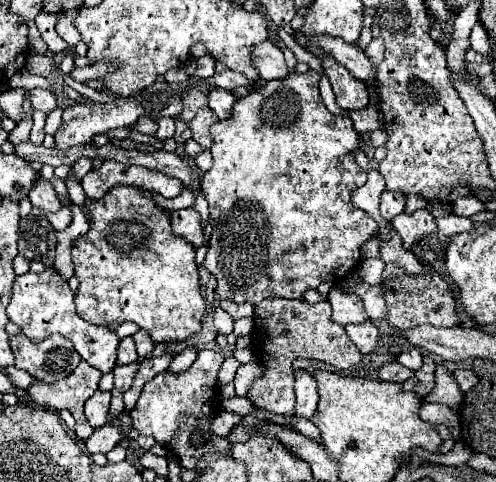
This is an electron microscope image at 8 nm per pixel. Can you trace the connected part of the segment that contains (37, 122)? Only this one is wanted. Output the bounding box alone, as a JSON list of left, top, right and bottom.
[30,110,46,146]

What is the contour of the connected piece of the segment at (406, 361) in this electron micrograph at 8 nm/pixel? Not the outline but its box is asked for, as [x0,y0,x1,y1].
[396,346,422,372]

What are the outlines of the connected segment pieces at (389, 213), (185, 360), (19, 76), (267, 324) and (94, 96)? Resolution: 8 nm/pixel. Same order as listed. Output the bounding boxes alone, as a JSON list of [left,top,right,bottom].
[[380,192,406,220],[168,348,196,372],[8,70,50,90],[248,298,362,416],[62,74,119,103]]

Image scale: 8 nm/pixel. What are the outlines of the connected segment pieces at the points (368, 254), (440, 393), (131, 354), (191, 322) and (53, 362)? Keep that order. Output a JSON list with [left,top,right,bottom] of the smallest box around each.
[[362,236,380,260],[424,362,462,412],[118,336,138,364],[72,190,206,344],[10,334,82,384]]

